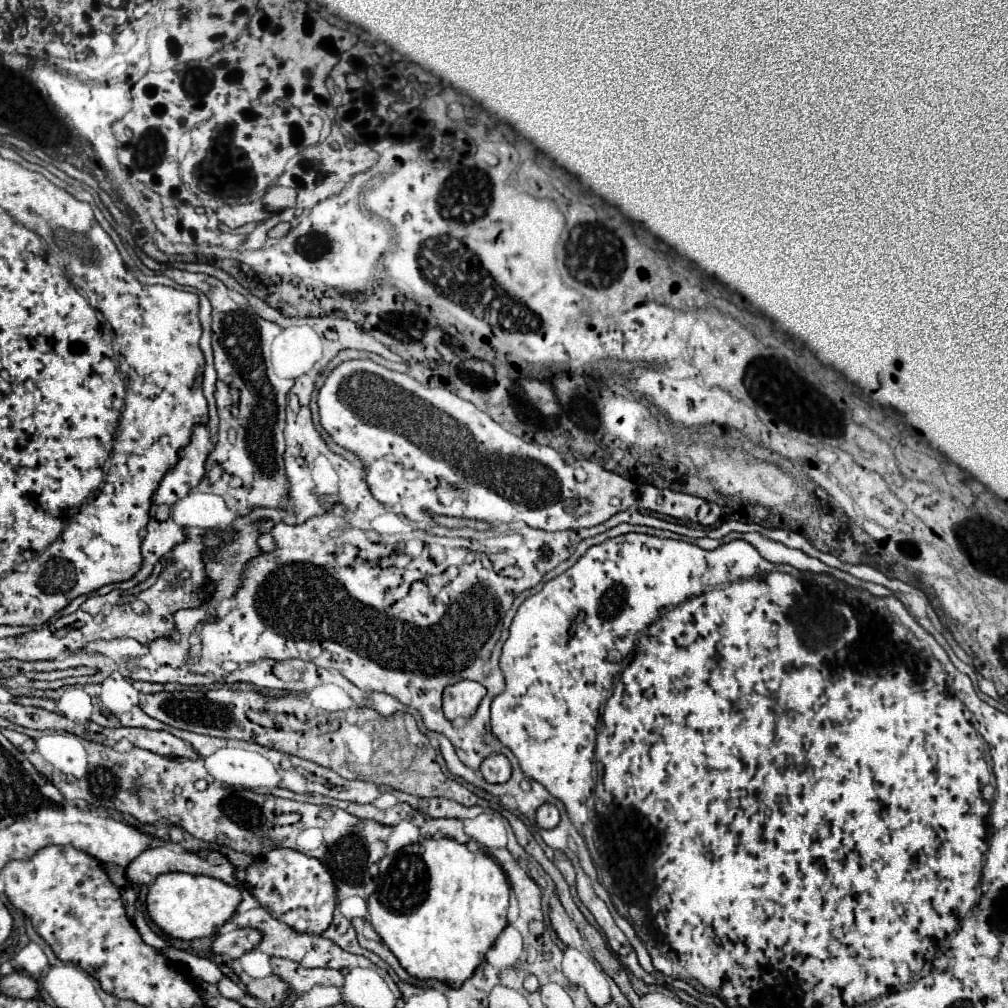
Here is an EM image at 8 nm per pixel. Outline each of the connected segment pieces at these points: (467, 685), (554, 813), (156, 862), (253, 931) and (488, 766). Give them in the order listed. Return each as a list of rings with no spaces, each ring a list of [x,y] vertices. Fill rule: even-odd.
[[[460,680],[446,686],[442,692],[442,706],[446,718],[454,720],[458,716],[472,716],[484,694],[486,688],[474,680]]]
[[[542,804],[538,810],[536,810],[536,822],[540,828],[548,830],[548,828],[554,828],[558,824],[560,816],[558,816],[558,808],[552,806],[552,804]]]
[[[150,848],[144,850],[136,860],[132,860],[132,864],[128,864],[126,868],[126,876],[128,880],[136,882],[136,884],[152,884],[156,880],[158,874],[166,874],[166,872],[190,872],[190,874],[204,874],[204,876],[212,876],[218,878],[230,886],[238,886],[238,888],[246,888],[250,890],[252,886],[244,880],[236,878],[236,866],[230,862],[230,858],[226,854],[222,854],[220,850],[198,850],[198,852],[188,852],[188,850],[174,850],[174,848]]]
[[[234,928],[230,932],[218,934],[216,940],[214,940],[214,944],[212,944],[212,950],[214,950],[214,954],[220,954],[220,956],[226,956],[228,954],[230,958],[242,958],[252,948],[256,948],[260,942],[262,942],[262,932],[258,928]]]
[[[492,754],[482,762],[480,772],[486,782],[506,782],[510,776],[510,762],[504,754]]]

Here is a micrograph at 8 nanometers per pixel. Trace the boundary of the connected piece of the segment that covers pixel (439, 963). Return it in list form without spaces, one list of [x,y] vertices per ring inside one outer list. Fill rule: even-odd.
[[[424,838],[418,844],[410,844],[410,846],[404,846],[402,850],[394,852],[394,854],[386,854],[378,862],[378,866],[380,866],[380,874],[374,878],[376,880],[376,890],[368,898],[368,914],[370,914],[370,922],[372,922],[374,930],[382,936],[384,944],[390,946],[390,950],[394,952],[394,956],[398,958],[398,962],[408,970],[408,974],[418,976],[418,978],[436,978],[436,980],[446,982],[448,986],[454,986],[454,988],[462,986],[462,982],[466,978],[470,978],[474,974],[474,970],[482,964],[486,950],[494,944],[494,940],[498,938],[498,934],[508,924],[508,894],[510,892],[508,892],[508,882],[506,882],[506,876],[504,876],[502,868],[490,856],[480,854],[480,852],[470,852],[466,848],[466,844],[460,844],[454,838]]]

